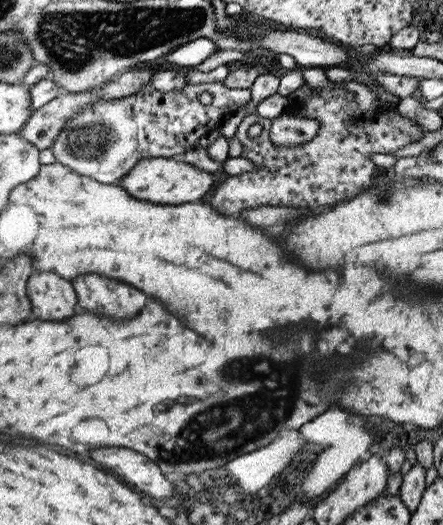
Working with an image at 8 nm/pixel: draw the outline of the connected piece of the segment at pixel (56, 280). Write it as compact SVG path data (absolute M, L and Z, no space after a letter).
M36 271L26 282L31 313L42 321L62 321L74 313L76 297L68 281L50 271Z

